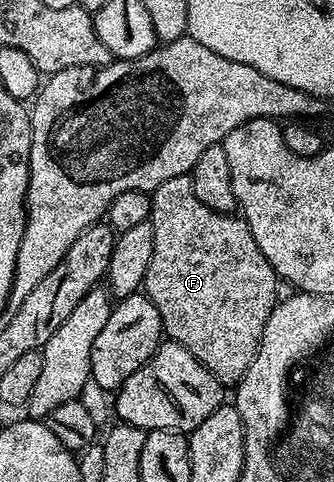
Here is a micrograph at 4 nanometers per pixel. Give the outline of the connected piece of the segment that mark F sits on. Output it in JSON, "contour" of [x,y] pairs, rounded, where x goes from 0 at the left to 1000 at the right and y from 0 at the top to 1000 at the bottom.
{"contour":[[[572,363],[509,369],[509,378],[485,378],[485,386],[464,390],[449,405],[455,411],[449,463],[461,477],[461,527],[449,535],[449,552],[437,560],[425,604],[449,618],[449,627],[461,627],[461,635],[473,643],[479,666],[491,678],[488,695],[506,705],[527,705],[545,718],[557,718],[557,726],[569,726],[569,734],[581,734],[581,743],[593,743],[593,751],[605,751],[605,759],[617,759],[617,768],[629,768],[629,776],[641,776],[659,788],[662,799],[704,801],[716,797],[719,786],[737,776],[749,751],[766,741],[784,685],[796,685],[796,660],[808,660],[808,651],[832,629],[826,562],[808,552],[808,544],[796,544],[796,527],[784,527],[784,519],[772,519],[772,502],[760,502],[760,485],[749,485],[749,469],[734,456],[707,444],[629,436],[629,427],[617,427],[617,419],[593,419],[593,402],[581,402]]]}

